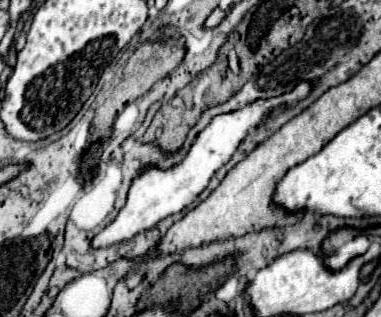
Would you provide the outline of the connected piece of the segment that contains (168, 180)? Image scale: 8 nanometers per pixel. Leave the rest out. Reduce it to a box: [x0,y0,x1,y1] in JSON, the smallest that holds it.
[91,81,311,247]

